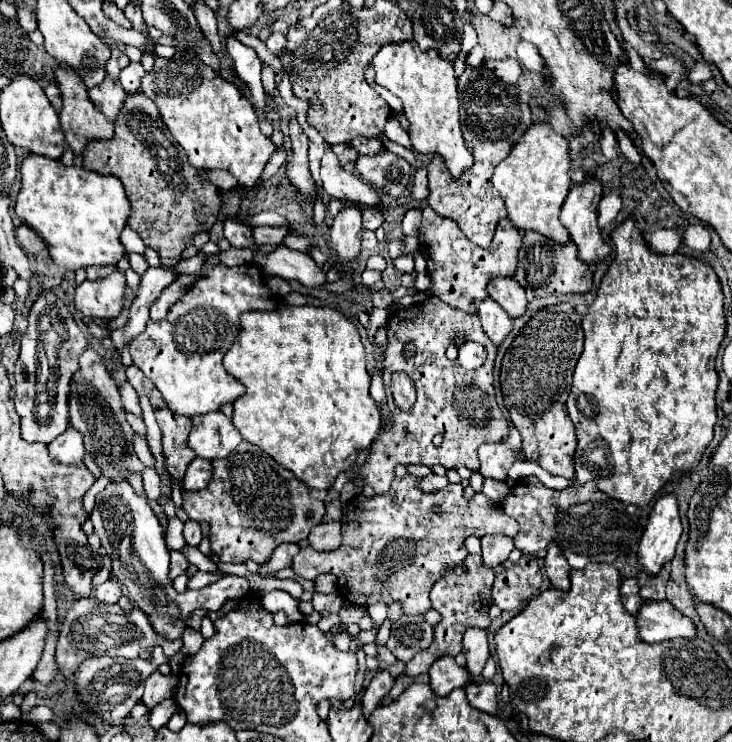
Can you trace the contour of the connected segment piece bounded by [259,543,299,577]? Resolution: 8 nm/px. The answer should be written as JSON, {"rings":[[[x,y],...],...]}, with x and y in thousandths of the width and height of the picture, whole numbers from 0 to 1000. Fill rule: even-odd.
{"rings":[[[389,732],[389,735],[381,735],[378,740],[376,740],[376,748],[373,748],[373,753],[367,756],[367,759],[362,759],[359,764],[357,764],[357,775],[359,778],[365,778],[365,775],[373,775],[373,772],[378,772],[381,767],[387,767],[387,764],[395,764],[398,761],[398,753],[406,748],[406,743],[408,743],[408,737],[406,735],[400,735],[400,732]]]}

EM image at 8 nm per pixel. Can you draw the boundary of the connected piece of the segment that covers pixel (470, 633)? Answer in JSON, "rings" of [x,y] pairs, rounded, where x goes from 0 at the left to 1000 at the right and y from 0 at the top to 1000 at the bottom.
{"rings":[[[641,845],[633,858],[633,880],[638,885],[638,904],[641,910],[657,910],[663,891],[668,885],[668,867],[665,867],[665,848]]]}

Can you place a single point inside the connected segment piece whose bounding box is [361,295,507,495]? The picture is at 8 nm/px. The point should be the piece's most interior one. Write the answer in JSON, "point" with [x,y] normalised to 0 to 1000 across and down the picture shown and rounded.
{"point":[626,544]}

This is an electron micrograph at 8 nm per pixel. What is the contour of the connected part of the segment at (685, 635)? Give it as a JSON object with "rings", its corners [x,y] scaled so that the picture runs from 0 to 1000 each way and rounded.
{"rings":[[[854,802],[851,815],[859,826],[870,826],[873,858],[881,867],[900,867],[911,861],[947,861],[949,840],[922,821],[914,810],[887,810],[881,813],[876,802]]]}

